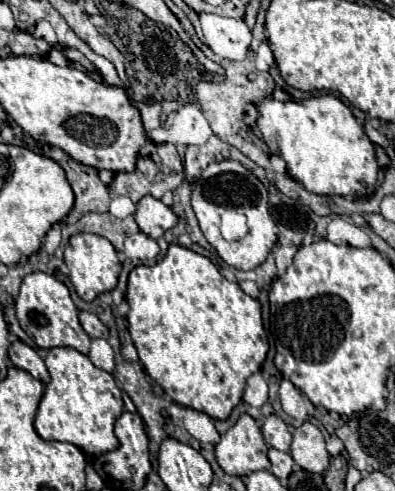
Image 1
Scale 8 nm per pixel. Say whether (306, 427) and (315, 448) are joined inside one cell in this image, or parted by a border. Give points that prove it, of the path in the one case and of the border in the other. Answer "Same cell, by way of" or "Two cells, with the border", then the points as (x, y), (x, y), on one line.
Same cell, by way of (309, 439)

